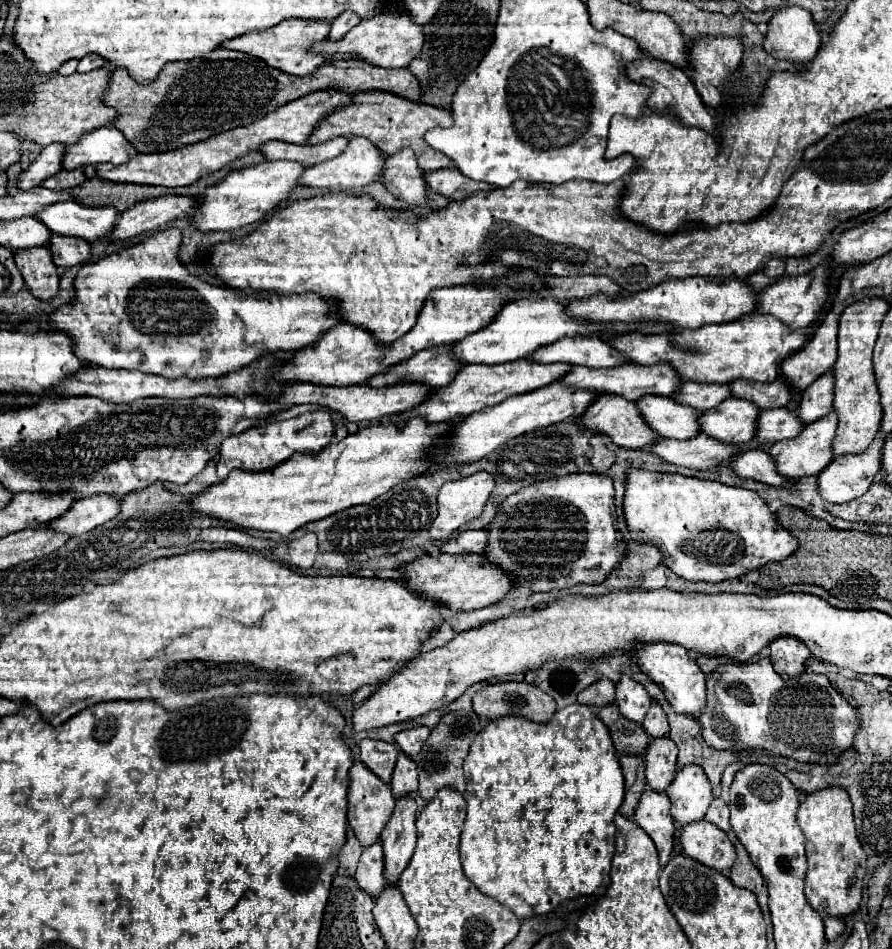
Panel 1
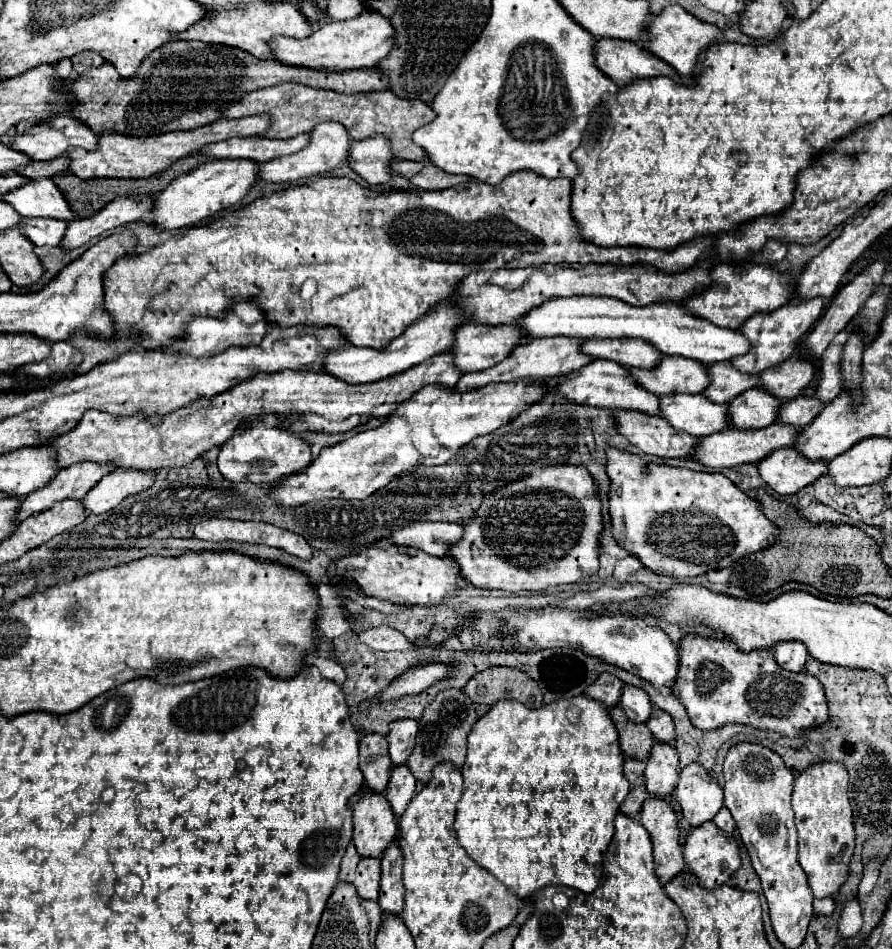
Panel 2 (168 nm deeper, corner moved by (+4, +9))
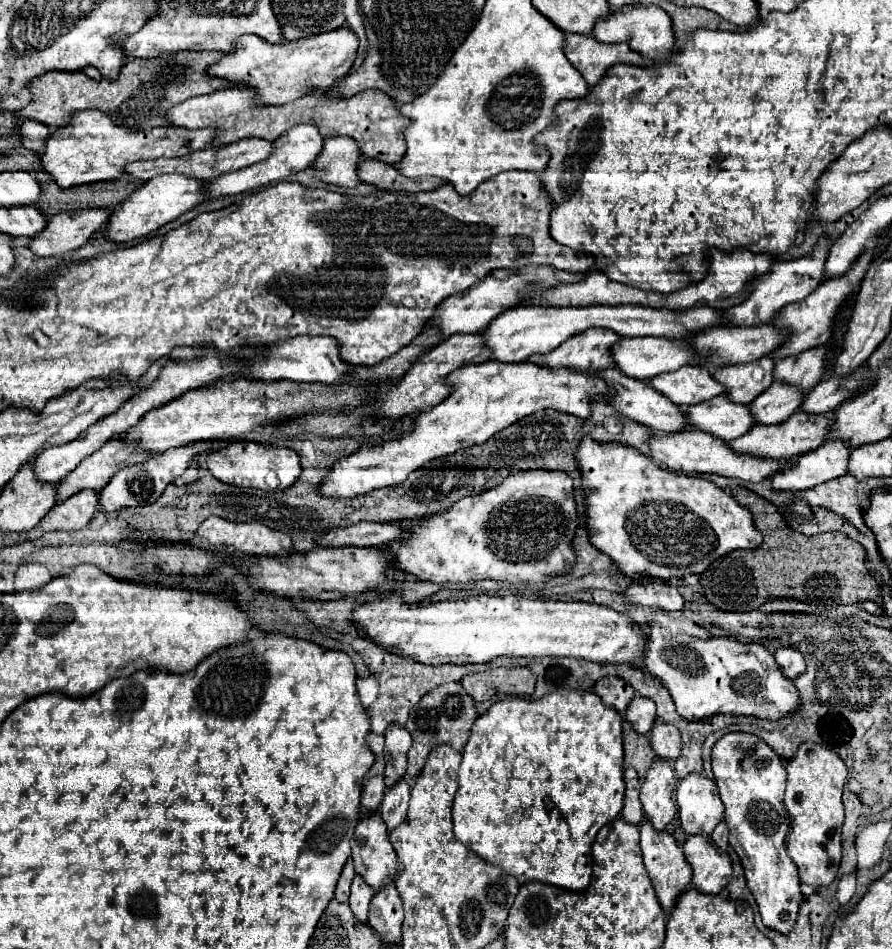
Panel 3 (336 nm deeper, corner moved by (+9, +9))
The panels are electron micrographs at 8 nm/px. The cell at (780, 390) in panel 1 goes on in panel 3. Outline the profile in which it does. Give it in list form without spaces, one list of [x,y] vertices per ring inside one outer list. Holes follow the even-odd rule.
[[[813,347],[805,353],[791,355],[785,359],[779,359],[775,363],[775,379],[797,385],[805,393],[809,393],[825,375],[825,359],[829,349],[827,347]]]

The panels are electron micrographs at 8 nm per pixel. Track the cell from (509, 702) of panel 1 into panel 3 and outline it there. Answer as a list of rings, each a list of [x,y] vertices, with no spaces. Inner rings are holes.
[[[527,667],[489,669],[483,673],[469,673],[461,685],[475,701],[489,701],[497,693],[525,697],[535,691],[535,675]]]

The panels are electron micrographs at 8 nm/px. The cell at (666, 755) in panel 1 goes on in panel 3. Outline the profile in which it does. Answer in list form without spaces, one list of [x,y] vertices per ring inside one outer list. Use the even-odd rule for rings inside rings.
[[[657,759],[641,785],[639,799],[643,805],[643,815],[655,831],[663,831],[677,813],[673,803],[675,783],[673,765],[669,761]]]

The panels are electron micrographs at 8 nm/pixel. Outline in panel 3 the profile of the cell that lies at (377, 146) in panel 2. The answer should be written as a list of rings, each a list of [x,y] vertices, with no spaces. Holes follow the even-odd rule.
[[[329,137],[323,143],[321,153],[313,161],[313,177],[339,187],[357,187],[357,161],[363,159],[357,153],[357,143],[349,137]]]

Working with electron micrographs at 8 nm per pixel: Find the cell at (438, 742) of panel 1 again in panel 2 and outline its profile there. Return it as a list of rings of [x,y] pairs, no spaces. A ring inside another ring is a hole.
[[[458,689],[440,691],[436,699],[424,709],[424,715],[418,721],[420,731],[416,735],[416,747],[408,757],[408,767],[414,773],[414,777],[422,783],[428,783],[432,779],[432,769],[444,761],[462,767],[466,759],[466,737],[476,721],[478,721],[476,707],[470,701],[470,697],[466,697],[464,691]]]

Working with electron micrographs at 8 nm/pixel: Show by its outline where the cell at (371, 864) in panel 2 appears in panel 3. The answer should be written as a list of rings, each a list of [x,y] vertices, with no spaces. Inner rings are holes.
[[[355,877],[355,879],[353,879],[351,897],[349,897],[349,907],[351,907],[351,911],[353,911],[353,915],[357,917],[359,923],[367,923],[369,905],[371,905],[373,895],[375,895],[375,891],[369,889],[369,885],[365,885],[361,877]]]

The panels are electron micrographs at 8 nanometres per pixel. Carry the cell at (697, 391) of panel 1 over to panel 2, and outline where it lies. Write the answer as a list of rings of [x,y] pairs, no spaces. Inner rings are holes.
[[[730,361],[714,363],[710,369],[710,385],[702,391],[702,395],[714,403],[728,403],[734,395],[758,387],[758,375],[744,375],[732,367]]]

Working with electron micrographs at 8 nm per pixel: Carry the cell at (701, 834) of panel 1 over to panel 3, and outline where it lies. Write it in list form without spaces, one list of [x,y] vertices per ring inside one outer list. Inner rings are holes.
[[[689,835],[683,853],[693,869],[693,885],[707,895],[719,895],[731,879],[729,855],[719,855],[711,837]]]

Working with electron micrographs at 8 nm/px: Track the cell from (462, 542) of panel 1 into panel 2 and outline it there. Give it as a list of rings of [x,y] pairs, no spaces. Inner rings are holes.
[[[418,521],[408,525],[406,529],[398,529],[398,533],[390,535],[396,545],[408,545],[422,549],[428,555],[448,555],[450,547],[462,539],[464,527],[460,523],[430,523]]]

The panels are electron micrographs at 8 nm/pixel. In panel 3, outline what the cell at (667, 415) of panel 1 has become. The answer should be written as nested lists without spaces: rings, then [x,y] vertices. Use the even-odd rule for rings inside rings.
[[[715,397],[701,405],[687,407],[687,417],[693,427],[711,433],[723,441],[737,439],[749,431],[757,421],[749,405],[733,403],[727,397]]]

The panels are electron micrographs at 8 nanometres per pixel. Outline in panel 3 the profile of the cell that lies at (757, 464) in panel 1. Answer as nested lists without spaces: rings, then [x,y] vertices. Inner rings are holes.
[[[827,439],[821,447],[811,453],[797,457],[791,467],[771,477],[775,489],[801,491],[817,487],[825,481],[841,477],[847,473],[847,461],[851,447],[841,439]]]

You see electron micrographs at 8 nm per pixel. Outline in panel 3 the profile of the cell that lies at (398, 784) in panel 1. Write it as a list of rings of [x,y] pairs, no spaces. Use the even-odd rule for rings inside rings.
[[[401,779],[385,793],[379,813],[387,825],[387,831],[393,831],[401,821],[405,821],[405,813],[409,807],[409,791],[411,787],[405,783],[405,779]]]

